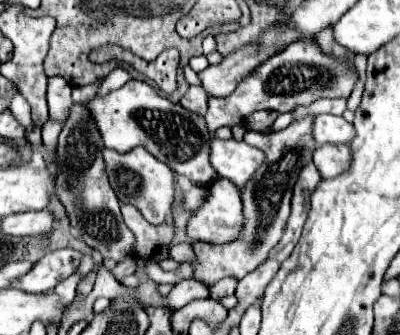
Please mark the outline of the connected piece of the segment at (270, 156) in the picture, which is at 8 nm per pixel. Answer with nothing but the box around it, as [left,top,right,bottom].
[194,118,316,286]

